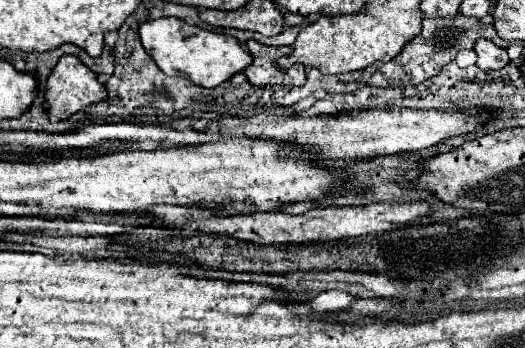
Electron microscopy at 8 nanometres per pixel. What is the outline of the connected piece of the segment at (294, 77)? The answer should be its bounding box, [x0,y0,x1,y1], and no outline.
[245,41,305,87]

